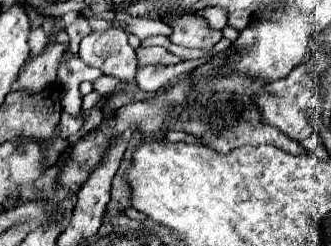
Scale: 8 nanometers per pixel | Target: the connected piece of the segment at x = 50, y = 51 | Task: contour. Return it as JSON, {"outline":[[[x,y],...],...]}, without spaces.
{"outline":[[[49,44],[41,54],[29,58],[19,72],[17,84],[21,90],[27,90],[27,94],[37,94],[39,90],[45,90],[51,86],[57,78],[57,64],[59,56],[63,56],[67,50],[67,44]]]}

